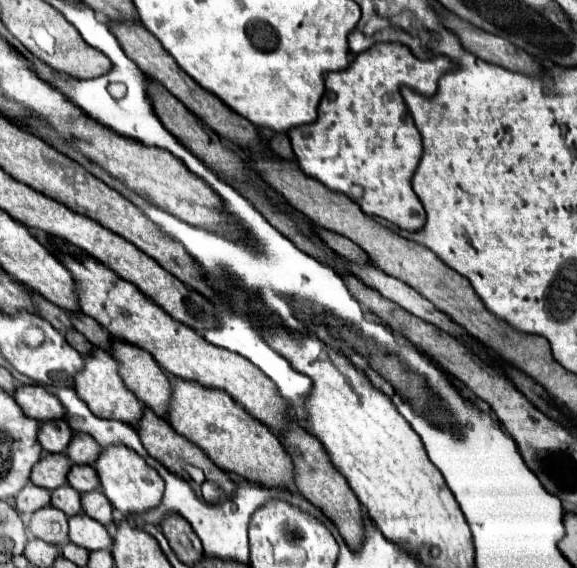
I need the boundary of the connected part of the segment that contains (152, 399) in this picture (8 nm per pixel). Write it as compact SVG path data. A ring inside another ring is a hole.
M118 340L108 352L118 362L120 378L138 396L138 400L152 408L158 416L166 418L172 390L166 372L156 364L152 354L134 344Z

